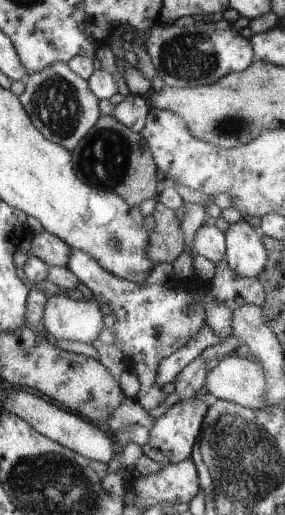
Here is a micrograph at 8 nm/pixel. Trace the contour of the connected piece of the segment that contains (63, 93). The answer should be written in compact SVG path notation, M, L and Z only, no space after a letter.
M54 62L40 72L26 76L25 90L19 99L32 124L50 142L63 146L67 151L78 148L88 131L101 116L100 99L90 90L87 80L70 70L66 62Z

